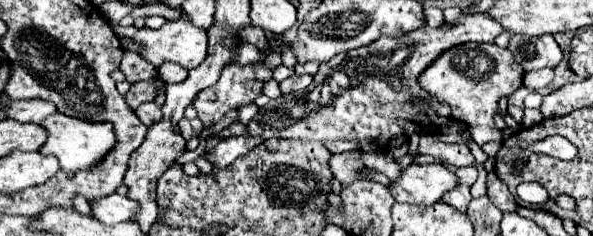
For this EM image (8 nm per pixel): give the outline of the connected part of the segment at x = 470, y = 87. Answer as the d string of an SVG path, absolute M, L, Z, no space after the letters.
M465 43L445 51L445 55L421 75L419 83L429 95L447 101L453 109L453 119L469 127L477 145L485 145L489 141L501 141L503 135L495 127L493 117L499 99L509 97L523 85L523 73L523 67L515 61L509 49L501 49L495 43Z

